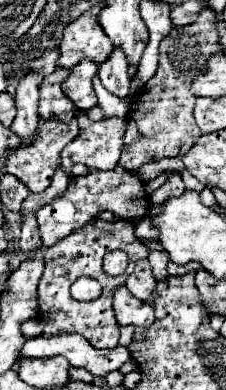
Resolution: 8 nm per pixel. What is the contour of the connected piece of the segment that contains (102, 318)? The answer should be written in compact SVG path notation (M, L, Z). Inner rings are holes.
M95 220L91 224L85 224L83 228L79 228L77 232L71 232L69 236L65 236L63 240L59 240L57 244L53 244L49 250L45 250L45 270L43 270L43 276L39 280L39 320L43 322L43 334L45 336L57 336L57 334L81 334L85 340L89 340L91 346L95 348L115 348L117 342L119 342L119 324L115 320L115 314L113 314L113 292L117 286L125 284L127 276L133 272L133 266L137 260L141 258L147 258L149 254L149 248L145 242L141 240L135 240L135 242L123 242L123 240L117 240L111 232L111 226L113 224L106 222L105 220ZM111 250L125 250L129 254L129 268L125 274L121 276L109 276L103 272L103 256ZM79 276L89 276L89 278L95 278L101 286L103 286L103 292L97 300L91 300L91 302L79 302L75 298L71 298L69 294L69 288L71 284L79 278Z

